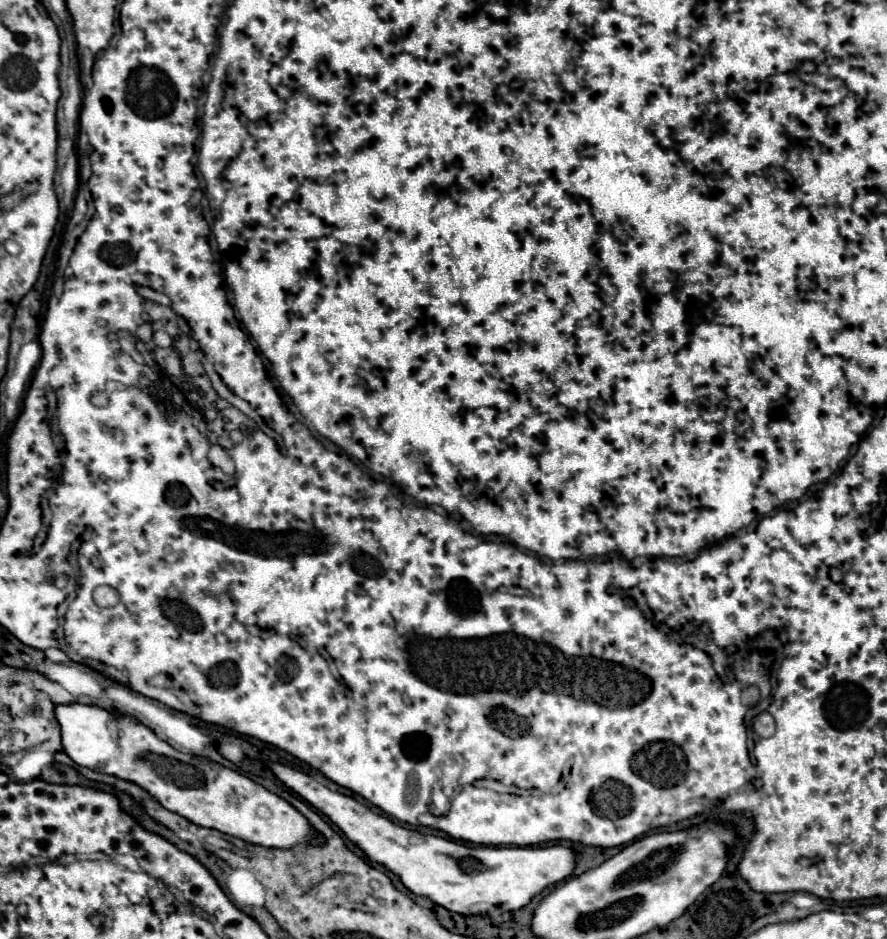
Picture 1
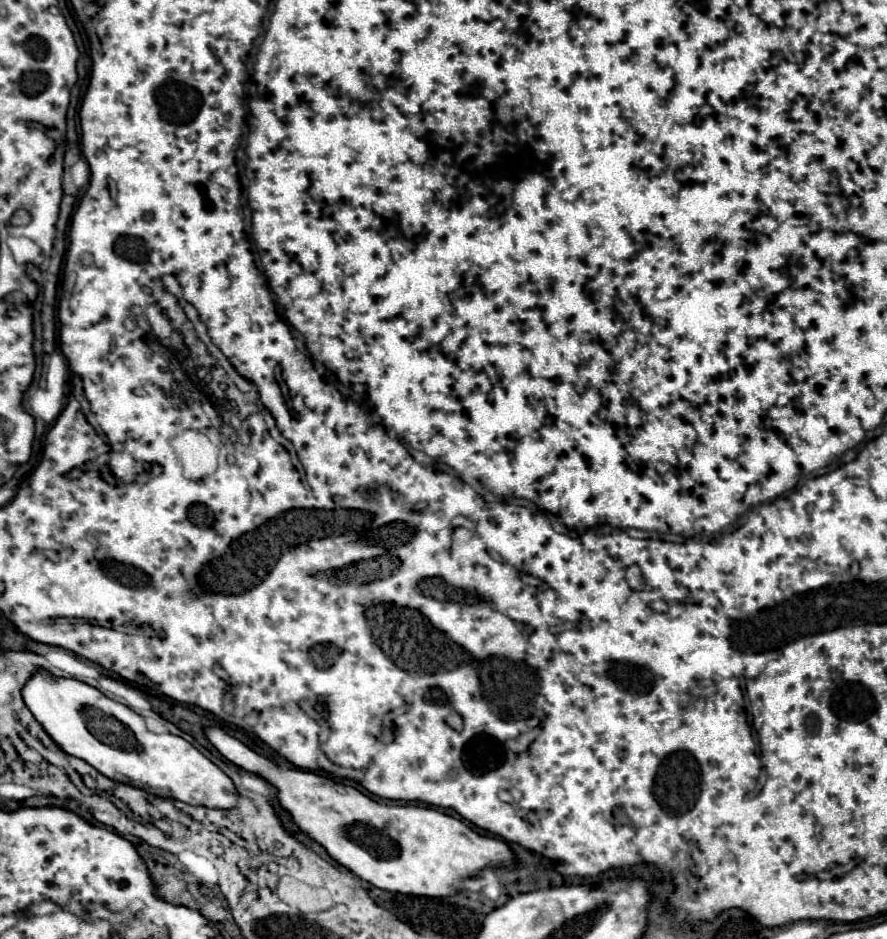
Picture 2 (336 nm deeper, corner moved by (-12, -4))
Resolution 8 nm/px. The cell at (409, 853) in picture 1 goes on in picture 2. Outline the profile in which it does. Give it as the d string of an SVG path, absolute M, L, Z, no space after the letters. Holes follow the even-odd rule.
M206 727L204 735L230 763L260 775L276 787L280 807L290 813L300 833L320 843L334 861L378 889L404 895L446 897L458 893L454 887L456 881L468 879L484 867L510 867L514 863L514 855L504 841L482 837L460 819L438 809L378 803L356 787L336 783L318 773L280 769L220 727Z

